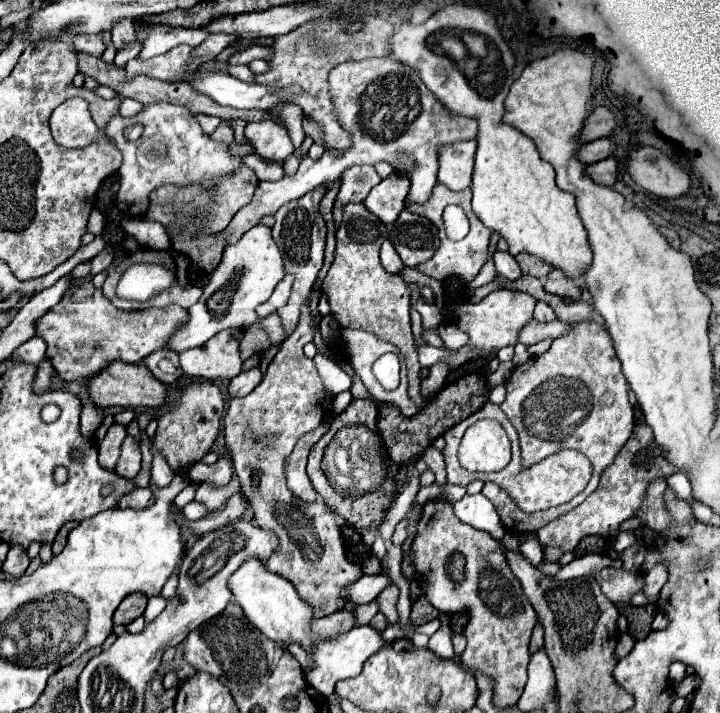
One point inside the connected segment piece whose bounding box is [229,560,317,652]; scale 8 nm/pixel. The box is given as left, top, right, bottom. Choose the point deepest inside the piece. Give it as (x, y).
(272, 604)

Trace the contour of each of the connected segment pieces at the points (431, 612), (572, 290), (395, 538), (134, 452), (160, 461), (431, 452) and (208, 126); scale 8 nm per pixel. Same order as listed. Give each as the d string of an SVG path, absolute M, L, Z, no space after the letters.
M423 596L417 598L417 602L411 608L411 622L413 624L425 624L425 622L431 622L435 618L439 618L439 612L433 606L429 606Z
M561 270L549 272L543 288L545 288L547 292L551 292L551 294L557 294L557 296L561 296L561 298L571 298L571 300L579 300L581 294L583 294L583 290L577 288L575 282L573 282L567 274L563 274Z
M403 518L397 526L392 536L392 543L396 546L401 546L408 535L407 531L407 518Z
M127 436L127 440L123 442L123 448L121 448L121 458L119 458L115 472L121 477L134 479L139 470L141 470L141 450L139 450L137 442L131 436Z
M150 438L149 447L153 455L150 470L151 482L153 482L155 486L167 486L167 484L169 484L169 482L173 480L175 472L173 472L173 470L169 468L169 464L167 464L167 461L165 460L164 456L159 451L154 450L152 438Z
M429 446L429 448L423 452L423 460L425 460L425 464L435 472L437 482L439 482L439 484L445 484L445 472L443 472L443 456L441 456L441 452Z
M197 114L195 116L199 126L203 128L203 134L211 134L219 124L221 124L221 118L215 118L215 116L205 116L205 114Z

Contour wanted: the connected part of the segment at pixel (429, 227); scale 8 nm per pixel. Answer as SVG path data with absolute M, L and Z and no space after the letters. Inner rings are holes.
M409 210L399 214L389 232L389 238L405 266L419 266L427 262L439 248L435 224Z

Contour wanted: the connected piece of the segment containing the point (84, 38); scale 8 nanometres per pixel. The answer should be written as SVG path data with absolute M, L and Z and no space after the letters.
M72 35L72 41L75 49L87 54L95 54L101 56L105 50L105 44L101 42L101 38L91 35Z

